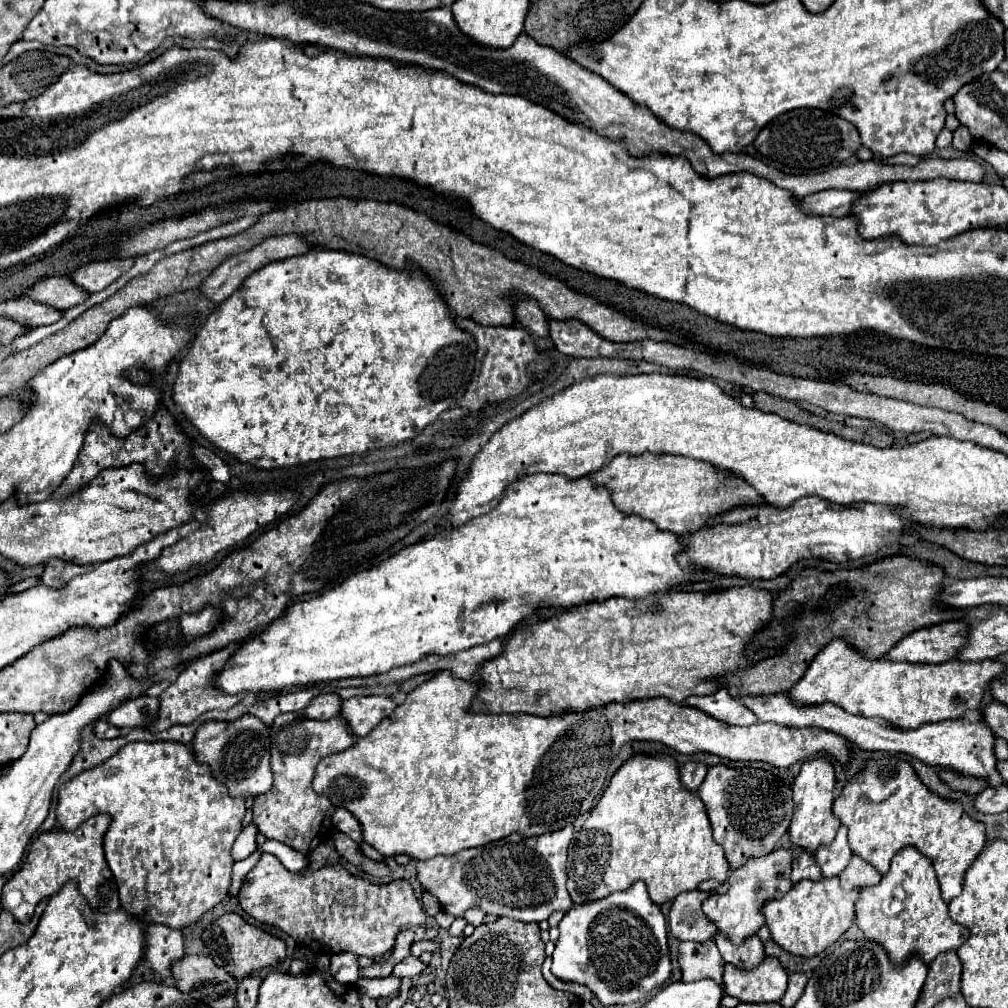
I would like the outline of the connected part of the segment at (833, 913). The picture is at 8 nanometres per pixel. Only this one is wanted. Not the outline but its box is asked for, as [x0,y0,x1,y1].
[763,878,859,956]

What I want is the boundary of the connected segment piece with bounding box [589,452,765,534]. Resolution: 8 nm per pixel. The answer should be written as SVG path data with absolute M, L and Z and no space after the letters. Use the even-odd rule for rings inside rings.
M619 454L597 472L591 472L589 478L597 486L609 490L613 504L621 512L647 518L655 522L659 530L673 534L699 530L707 526L713 516L727 512L739 504L765 502L763 496L757 494L757 490L749 486L743 478L733 474L727 476L709 462L671 454Z

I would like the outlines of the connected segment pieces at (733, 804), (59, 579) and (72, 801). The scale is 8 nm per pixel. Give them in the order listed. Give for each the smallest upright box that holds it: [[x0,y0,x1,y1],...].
[[697,764,793,868],[41,558,89,590],[57,742,245,928]]

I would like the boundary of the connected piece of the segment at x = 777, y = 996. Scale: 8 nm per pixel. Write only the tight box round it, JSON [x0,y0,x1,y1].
[723,956,787,1002]

